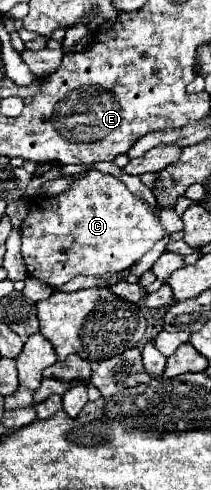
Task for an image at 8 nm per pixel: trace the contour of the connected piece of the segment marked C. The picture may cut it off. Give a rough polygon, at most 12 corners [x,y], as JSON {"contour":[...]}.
{"contour":[[90,170],[34,198],[30,276],[58,288],[136,264],[182,218]]}

